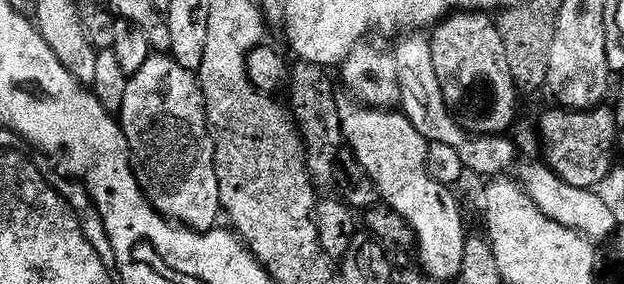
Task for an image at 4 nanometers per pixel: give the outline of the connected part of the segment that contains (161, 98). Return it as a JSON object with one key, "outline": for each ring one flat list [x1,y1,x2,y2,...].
{"outline":[[152,55,145,63,145,67,141,67,141,71,132,74,127,80,125,102,122,104,119,112,119,122,123,127,123,133,126,135,127,144,132,151,133,168,139,185,155,210,170,221,179,222,199,232,207,232,214,228,218,224,217,219,221,217,222,212,220,187,217,184,215,169,215,143,211,137,210,125,207,123,207,110,203,107,203,92,199,90,196,74,192,70,181,67,175,62,174,57,170,55]]}

